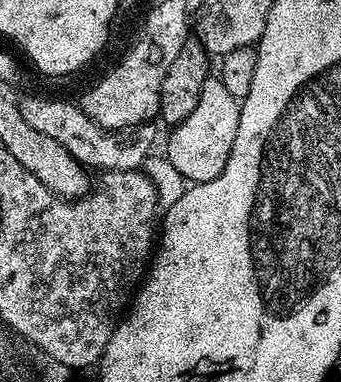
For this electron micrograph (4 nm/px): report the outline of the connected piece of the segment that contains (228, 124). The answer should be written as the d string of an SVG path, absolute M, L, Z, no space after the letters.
M211 75L206 78L204 91L200 91L200 100L196 102L196 108L188 119L181 121L179 125L169 130L170 138L166 141L166 157L170 165L182 177L187 177L187 182L197 183L211 181L224 171L224 163L228 163L228 155L232 151L232 143L236 143L236 127L240 127L240 111L242 110L239 98L233 97L224 87L221 76Z

